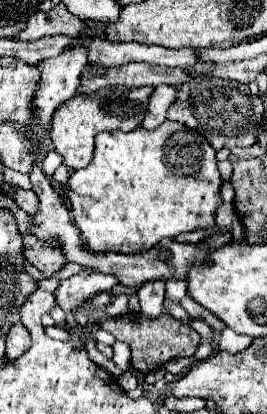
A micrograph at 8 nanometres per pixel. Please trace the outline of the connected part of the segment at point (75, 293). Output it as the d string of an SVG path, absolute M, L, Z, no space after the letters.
M91 271L91 273L77 273L65 281L61 281L59 289L55 291L55 299L65 313L75 313L85 301L93 299L103 291L111 291L111 287L119 285L119 279L109 273Z

